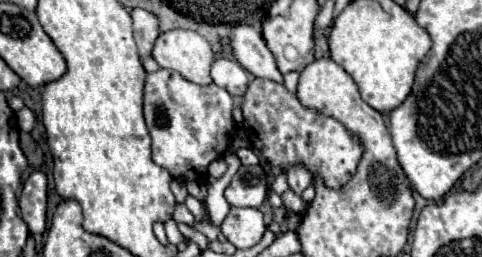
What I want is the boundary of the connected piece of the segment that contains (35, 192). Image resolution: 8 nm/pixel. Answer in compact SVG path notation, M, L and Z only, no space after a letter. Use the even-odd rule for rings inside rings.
M34 170L18 198L22 218L32 234L44 234L46 230L46 188L48 188L46 174Z

